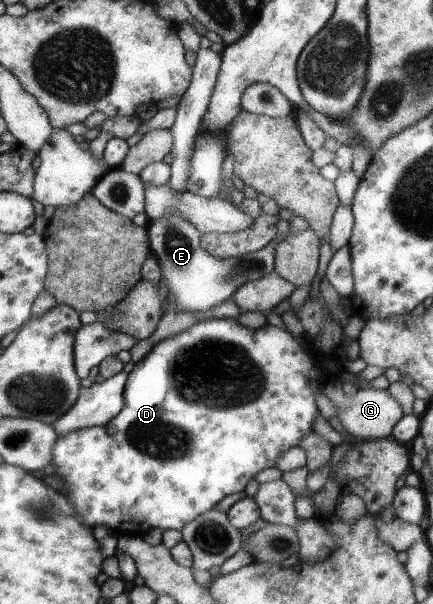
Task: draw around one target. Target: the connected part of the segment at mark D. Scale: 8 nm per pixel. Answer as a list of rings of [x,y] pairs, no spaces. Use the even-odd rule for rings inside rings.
[[[214,317],[201,320],[172,338],[160,341],[141,361],[134,364],[133,370],[127,376],[124,387],[125,403],[115,418],[114,429],[109,424],[107,427],[90,427],[66,435],[58,435],[52,450],[50,464],[57,467],[56,474],[59,474],[64,482],[64,490],[61,492],[67,490],[67,498],[69,498],[70,503],[73,503],[76,513],[81,516],[86,525],[95,528],[97,525],[104,524],[118,537],[121,535],[143,536],[155,527],[164,531],[180,531],[192,523],[197,516],[213,509],[220,500],[229,494],[245,491],[245,487],[252,478],[256,479],[261,471],[275,467],[284,452],[297,447],[313,431],[318,406],[315,392],[313,392],[310,383],[317,380],[320,385],[323,385],[325,369],[329,372],[328,380],[337,381],[339,372],[331,374],[331,370],[336,364],[342,365],[335,360],[333,354],[325,358],[325,366],[321,364],[317,350],[314,356],[307,355],[305,348],[301,345],[301,340],[297,340],[286,326],[280,327],[267,323],[261,328],[253,330],[239,324],[237,318]]]

